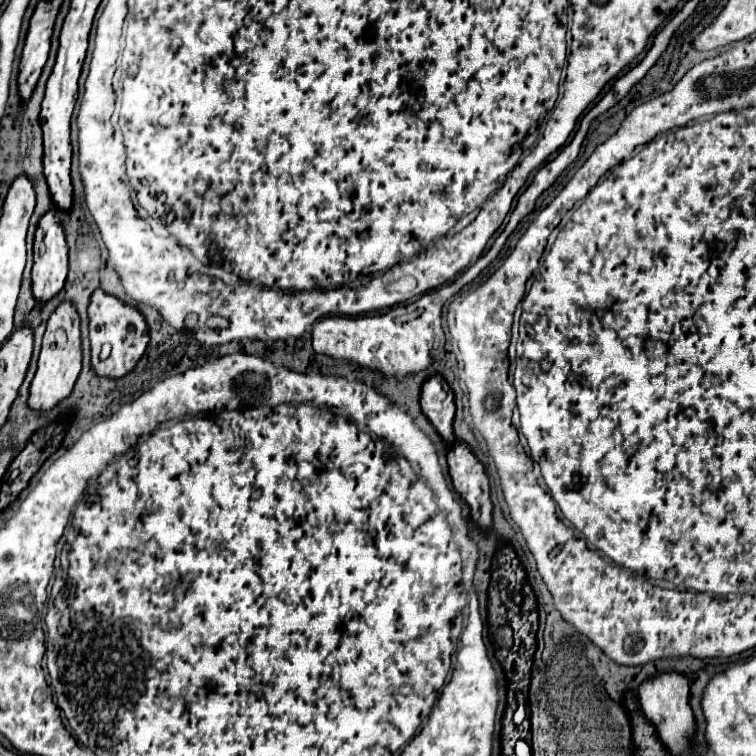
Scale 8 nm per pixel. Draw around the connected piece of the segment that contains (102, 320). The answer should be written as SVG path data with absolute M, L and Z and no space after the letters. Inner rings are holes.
M97 289L89 303L89 337L91 337L91 361L95 371L105 377L123 377L137 365L137 361L145 353L145 347L149 343L149 327L137 307L119 301L117 297L105 293L103 289ZM103 343L113 345L111 355L107 359L99 357Z

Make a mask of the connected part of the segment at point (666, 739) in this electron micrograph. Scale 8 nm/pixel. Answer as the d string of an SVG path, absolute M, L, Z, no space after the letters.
M677 671L659 673L655 677L645 679L639 685L637 695L639 695L641 709L643 709L645 717L655 725L657 735L669 747L669 751L673 755L681 755L683 751L687 751L689 749L689 737L695 731L693 711L689 707L689 681L687 681L687 677L677 673Z

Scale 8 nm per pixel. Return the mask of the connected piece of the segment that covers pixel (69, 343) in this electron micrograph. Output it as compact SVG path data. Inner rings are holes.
M63 301L49 317L47 331L43 335L43 347L37 363L37 373L31 383L29 393L29 407L35 411L49 411L61 399L65 399L81 371L81 329L79 329L79 315L71 301Z

